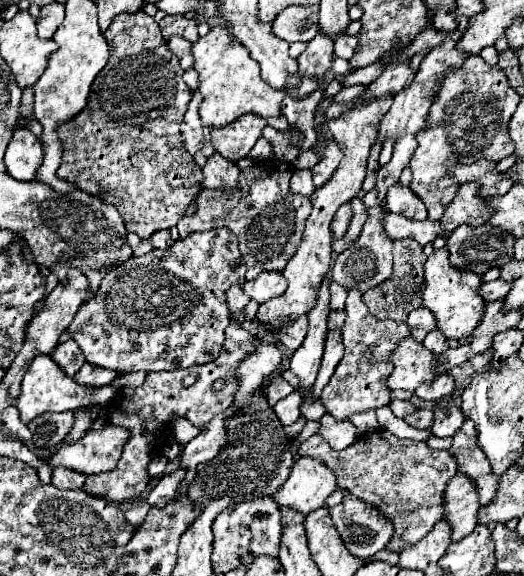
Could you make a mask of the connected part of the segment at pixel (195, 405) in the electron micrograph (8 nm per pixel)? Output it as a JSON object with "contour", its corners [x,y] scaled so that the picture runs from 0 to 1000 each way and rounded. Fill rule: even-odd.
{"contour":[[[439,559],[431,569],[427,601],[420,608],[420,618],[408,628],[389,632],[389,635],[370,635],[359,642],[282,646],[271,670],[229,674],[225,684],[218,688],[218,694],[202,705],[202,733],[214,740],[233,740],[233,743],[248,747],[248,760],[240,764],[237,778],[233,778],[233,792],[229,792],[221,813],[214,819],[164,826],[164,837],[156,847],[176,861],[191,861],[191,865],[202,865],[221,875],[271,861],[271,854],[282,847],[282,837],[286,837],[282,806],[290,802],[294,792],[305,792],[317,774],[324,774],[324,753],[317,753],[317,750],[321,750],[321,740],[328,736],[328,726],[355,726],[370,740],[393,743],[393,736],[408,722],[424,719],[439,705],[439,694],[447,691],[447,681],[454,674],[454,667],[443,663],[443,642],[466,618],[473,618],[485,608],[481,597],[485,597],[485,583],[469,573],[462,573],[454,563]],[[359,649],[370,649],[374,663],[355,674],[355,670],[347,670],[347,660]],[[416,656],[431,660],[431,670],[424,677],[405,674],[405,667]]]}

